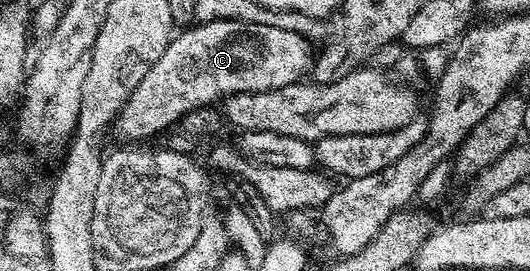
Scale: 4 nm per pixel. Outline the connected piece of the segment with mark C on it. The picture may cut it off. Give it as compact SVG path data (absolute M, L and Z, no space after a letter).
M229 18L228 20L216 20L215 22L198 22L190 26L189 29L183 29L181 32L175 33L173 37L171 37L168 48L164 48L164 56L160 56L160 60L156 60L156 64L152 64L152 68L148 68L148 73L144 75L144 80L140 80L136 92L132 92L132 96L124 104L124 108L121 112L118 113L116 130L119 130L124 137L131 138L131 140L134 141L131 143L141 143L138 142L141 138L150 138L153 134L158 134L161 130L168 129L169 126L173 127L184 115L201 106L221 103L234 94L243 94L244 92L268 92L269 90L279 90L285 86L290 86L294 82L301 82L311 73L315 57L315 51L310 51L309 40L301 38L294 30L281 30L278 26L261 26L257 20L234 22Z

